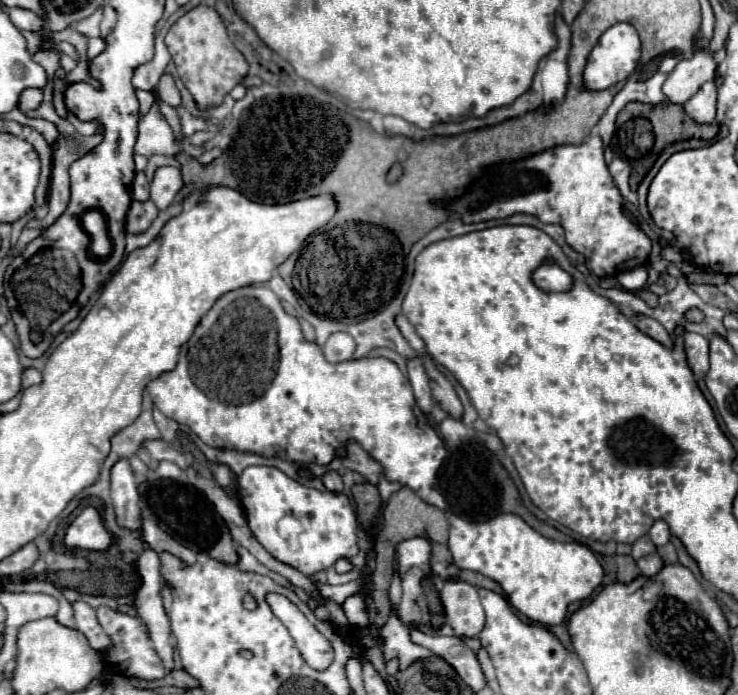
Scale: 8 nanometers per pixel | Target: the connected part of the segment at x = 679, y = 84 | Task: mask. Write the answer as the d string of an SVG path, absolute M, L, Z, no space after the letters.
M698 48L694 56L688 60L678 62L678 66L672 70L664 84L664 94L668 102L684 104L688 98L692 98L698 88L712 80L716 74L716 60L714 54L706 48Z

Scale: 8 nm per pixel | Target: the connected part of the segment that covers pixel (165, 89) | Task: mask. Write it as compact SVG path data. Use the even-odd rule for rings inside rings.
M162 74L160 82L158 82L158 98L166 104L180 106L180 92L178 92L174 78L170 74Z

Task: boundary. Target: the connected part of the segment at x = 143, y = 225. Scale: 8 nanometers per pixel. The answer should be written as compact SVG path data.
M132 202L128 210L128 220L126 220L126 230L128 232L144 232L152 220L158 216L158 208L154 202Z

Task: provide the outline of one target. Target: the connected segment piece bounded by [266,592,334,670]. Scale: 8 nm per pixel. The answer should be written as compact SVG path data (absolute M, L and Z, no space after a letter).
M268 592L266 602L270 610L280 618L280 622L288 628L290 636L294 638L302 658L316 670L324 670L334 660L334 650L330 646L330 640L316 630L314 624L308 622L308 618L292 604L284 594Z

